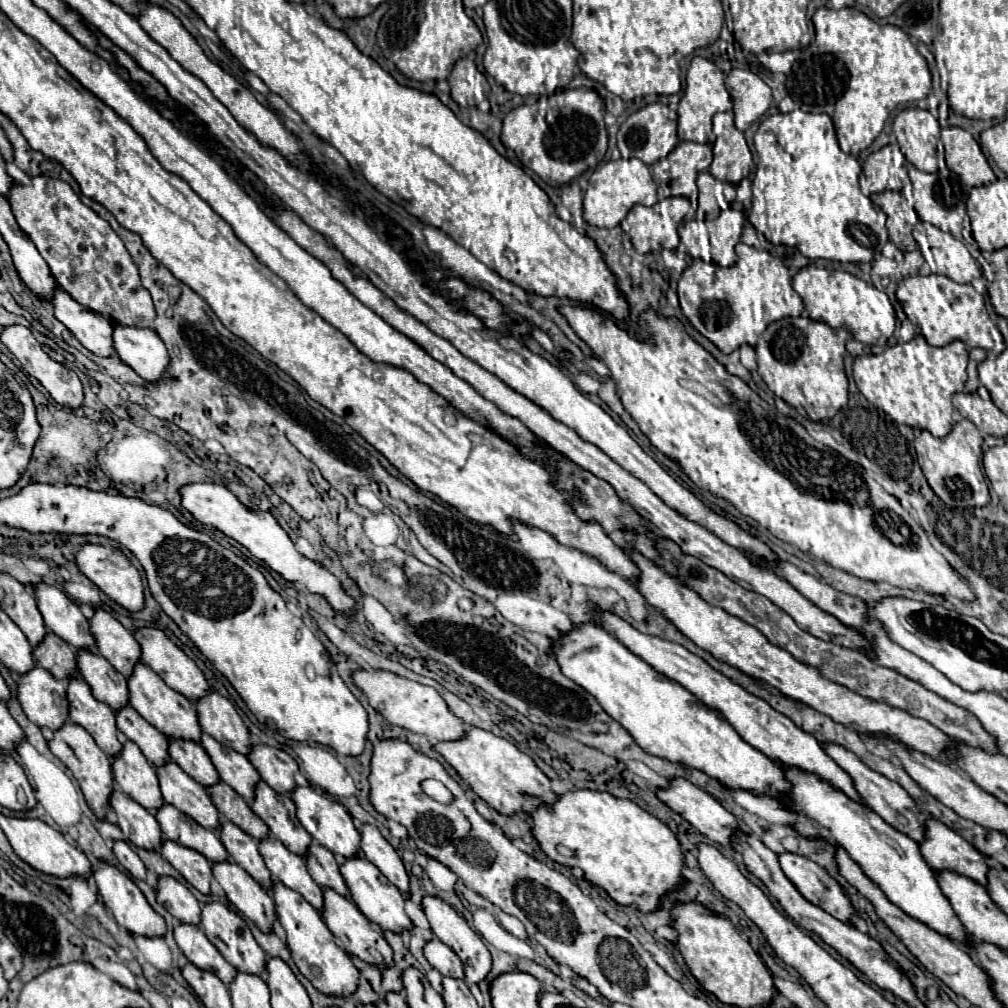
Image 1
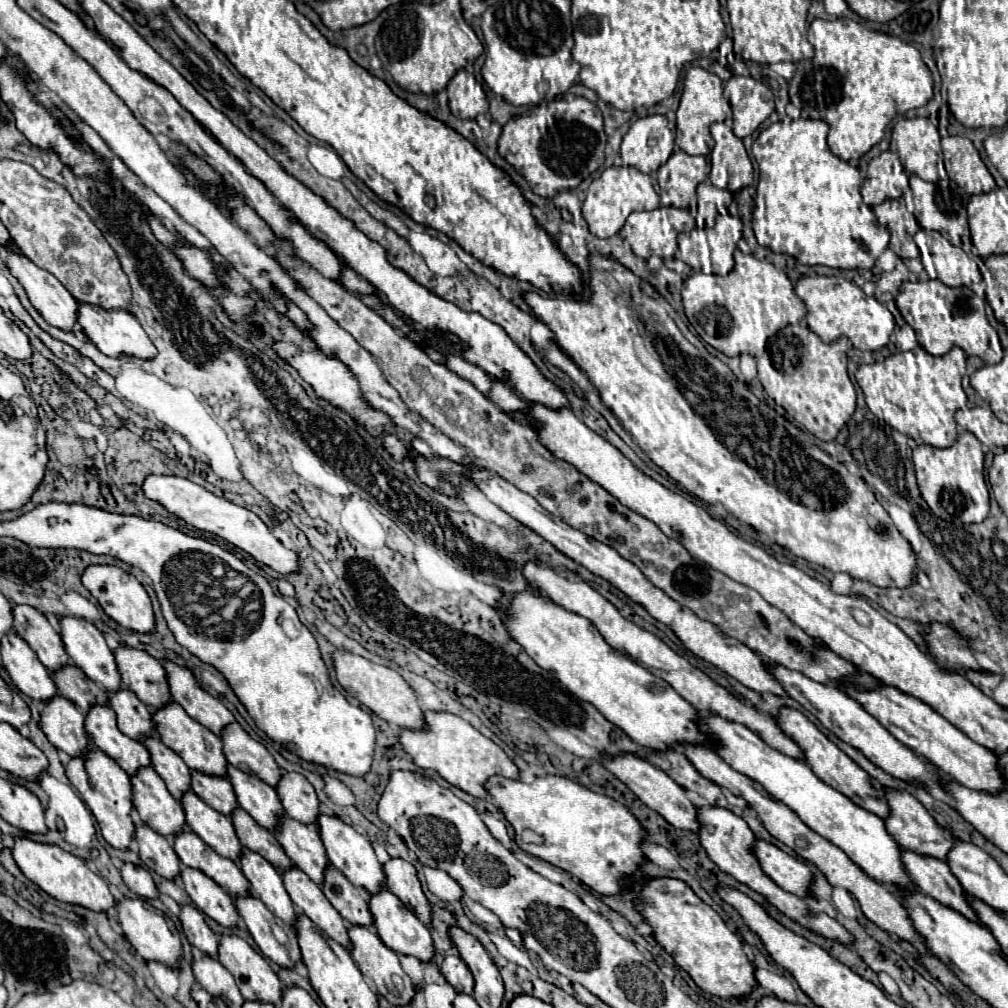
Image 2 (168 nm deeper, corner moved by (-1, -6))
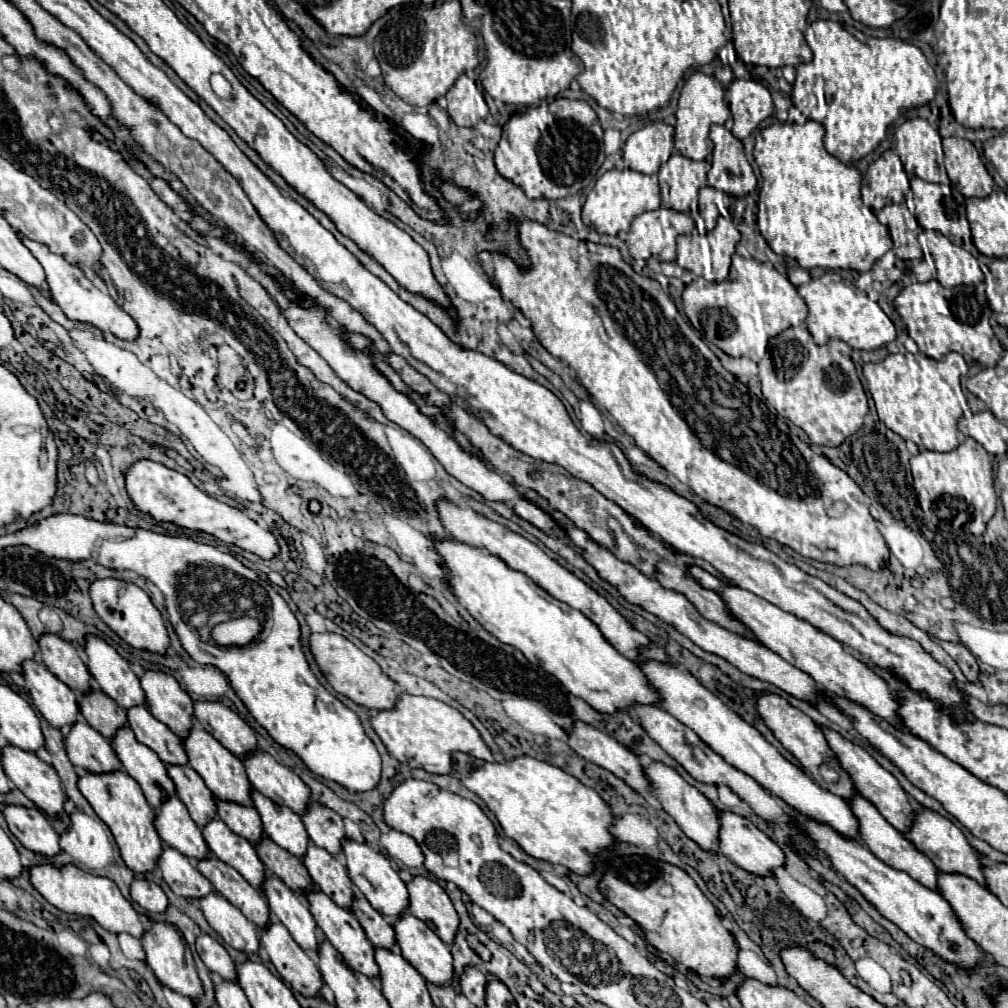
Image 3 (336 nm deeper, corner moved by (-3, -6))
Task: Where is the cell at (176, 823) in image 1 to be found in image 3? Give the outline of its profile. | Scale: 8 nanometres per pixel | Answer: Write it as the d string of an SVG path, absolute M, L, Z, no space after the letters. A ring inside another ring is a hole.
M207 856L197 862L197 870L213 884L213 888L237 906L251 922L265 928L271 922L271 912L265 898L245 878L217 856Z

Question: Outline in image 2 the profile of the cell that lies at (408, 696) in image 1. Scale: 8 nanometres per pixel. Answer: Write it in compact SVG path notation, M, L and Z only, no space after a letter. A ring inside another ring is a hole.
M335 650L331 656L337 672L337 682L351 698L357 698L363 706L373 710L379 718L387 720L395 728L413 728L413 730L423 728L423 712L417 704L417 696L395 670L369 662L363 656L351 654L347 650Z

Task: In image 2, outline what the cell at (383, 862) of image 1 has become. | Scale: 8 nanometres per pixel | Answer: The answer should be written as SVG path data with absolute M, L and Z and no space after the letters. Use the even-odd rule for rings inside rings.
M391 858L385 864L385 884L387 888L427 926L431 926L431 904L423 894L417 870L411 862Z

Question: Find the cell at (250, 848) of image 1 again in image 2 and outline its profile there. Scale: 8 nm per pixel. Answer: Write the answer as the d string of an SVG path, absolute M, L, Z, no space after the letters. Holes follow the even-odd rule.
M245 850L241 856L241 870L251 884L251 892L287 926L297 924L297 914L293 902L283 886L279 870L275 870L263 856Z

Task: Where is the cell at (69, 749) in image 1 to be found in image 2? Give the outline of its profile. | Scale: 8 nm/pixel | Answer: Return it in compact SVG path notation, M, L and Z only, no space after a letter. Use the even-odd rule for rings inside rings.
M89 750L85 758L73 758L67 766L67 778L77 788L79 796L85 800L89 810L99 822L103 838L117 850L127 850L131 840L135 838L135 822L133 822L133 790L129 776L119 768L113 758L107 758L101 750Z

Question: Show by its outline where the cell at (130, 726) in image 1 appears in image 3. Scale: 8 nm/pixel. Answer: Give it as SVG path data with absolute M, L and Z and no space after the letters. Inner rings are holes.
M167 766L167 774L175 784L177 796L187 806L191 818L201 828L217 816L213 792L205 786L203 778L191 766Z

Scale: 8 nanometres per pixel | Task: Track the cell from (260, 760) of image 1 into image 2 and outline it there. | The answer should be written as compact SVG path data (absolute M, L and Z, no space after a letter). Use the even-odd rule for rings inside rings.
M295 772L285 774L277 786L277 794L289 818L309 826L315 824L317 818L321 816L315 788L301 774Z

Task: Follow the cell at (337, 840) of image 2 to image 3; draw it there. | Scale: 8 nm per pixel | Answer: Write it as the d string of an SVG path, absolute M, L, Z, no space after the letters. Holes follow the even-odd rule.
M343 838L341 850L347 860L347 872L349 872L351 882L363 892L363 896L371 902L371 906L385 916L391 916L391 918L401 916L409 904L407 902L407 888L405 888L405 882L399 878L397 870L391 866L391 860L385 858L381 852L369 848L365 842L361 844L351 838Z

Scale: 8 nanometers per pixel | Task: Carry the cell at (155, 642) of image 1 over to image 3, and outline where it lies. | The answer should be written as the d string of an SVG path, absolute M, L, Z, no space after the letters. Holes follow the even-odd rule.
M195 700L193 718L205 732L209 732L215 740L219 740L229 752L239 758L245 758L249 750L257 748L253 730L221 702Z

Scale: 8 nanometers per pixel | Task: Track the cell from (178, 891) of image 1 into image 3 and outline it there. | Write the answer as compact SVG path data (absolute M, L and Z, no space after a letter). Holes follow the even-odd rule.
M205 932L197 936L197 954L211 972L219 974L225 980L235 980L235 964L231 956L215 938Z

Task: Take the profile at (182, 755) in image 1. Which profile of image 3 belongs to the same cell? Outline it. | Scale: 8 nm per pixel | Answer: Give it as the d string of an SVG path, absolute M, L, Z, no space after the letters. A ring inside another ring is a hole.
M217 798L217 816L239 836L255 844L263 836L261 818L253 806L241 806L237 802L225 802Z

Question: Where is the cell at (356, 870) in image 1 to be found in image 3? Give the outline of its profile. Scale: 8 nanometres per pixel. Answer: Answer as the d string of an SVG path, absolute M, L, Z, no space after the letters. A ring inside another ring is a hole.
M403 914L393 924L403 958L433 984L445 984L453 976L453 958L441 938L417 916Z

